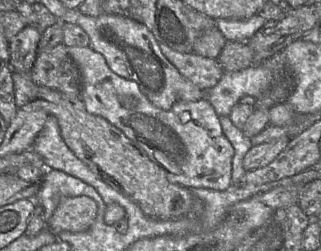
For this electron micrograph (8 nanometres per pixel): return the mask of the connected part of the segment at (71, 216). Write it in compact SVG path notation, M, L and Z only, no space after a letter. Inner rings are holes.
M88 196L65 197L58 204L47 228L54 234L63 231L83 232L95 221L98 206Z

